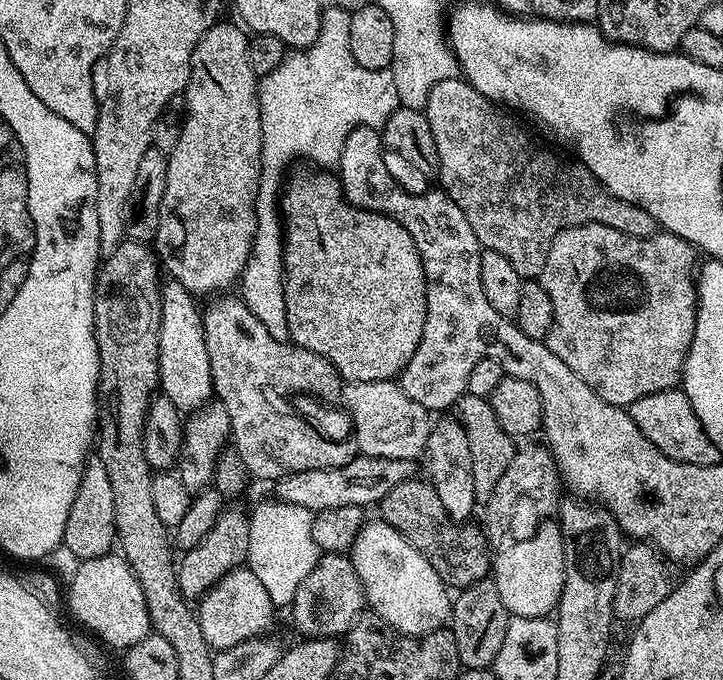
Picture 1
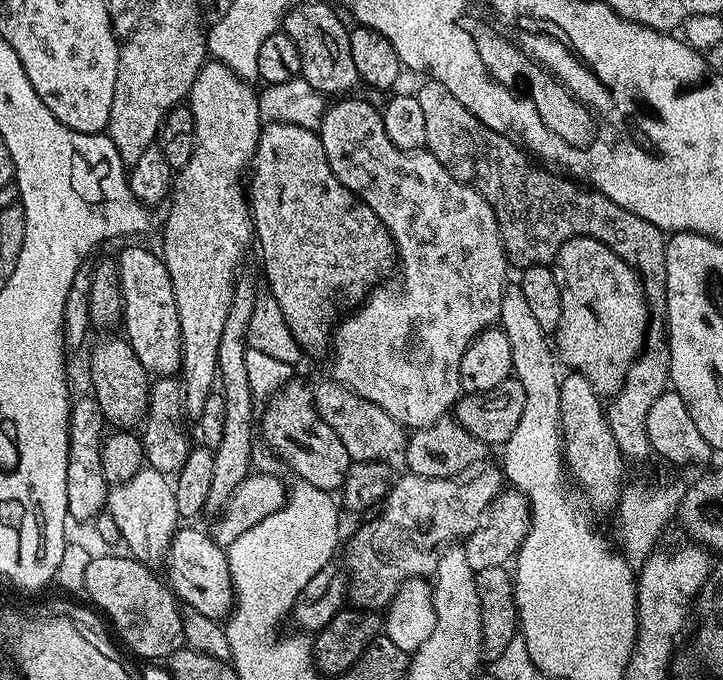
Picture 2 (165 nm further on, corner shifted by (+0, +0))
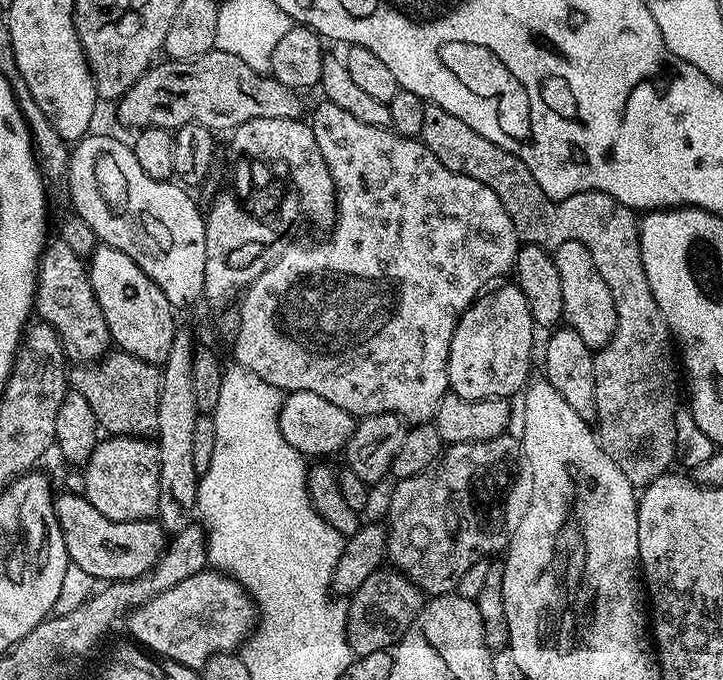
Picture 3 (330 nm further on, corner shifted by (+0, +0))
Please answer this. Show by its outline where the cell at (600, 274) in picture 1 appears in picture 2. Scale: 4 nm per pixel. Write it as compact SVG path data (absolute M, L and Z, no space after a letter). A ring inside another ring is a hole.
M579 236L556 251L551 265L562 290L562 318L554 333L554 352L565 369L582 374L601 398L611 398L624 385L628 367L644 351L650 313L640 275L614 250L594 238Z

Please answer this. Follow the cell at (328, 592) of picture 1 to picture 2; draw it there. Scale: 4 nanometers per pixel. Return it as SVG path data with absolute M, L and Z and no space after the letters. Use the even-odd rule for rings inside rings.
M499 467L483 468L463 478L450 480L404 474L397 484L395 481L389 487L388 494L379 505L374 520L361 523L357 532L349 540L347 537L342 548L342 556L344 552L342 567L348 574L347 599L351 603L353 600L356 603L353 605L357 609L387 609L394 594L405 582L431 577L438 566L438 558L442 558L444 551L457 542L467 540L470 533L478 526L478 522L484 517L484 512L490 506L492 499L500 495L506 484L504 473Z

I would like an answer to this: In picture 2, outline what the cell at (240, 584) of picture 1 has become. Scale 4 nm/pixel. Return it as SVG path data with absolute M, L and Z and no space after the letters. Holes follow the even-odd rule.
M177 527L174 538L168 547L167 583L172 595L181 605L198 610L206 618L223 621L232 611L232 579L228 569L228 553L213 542L211 535L200 528Z

